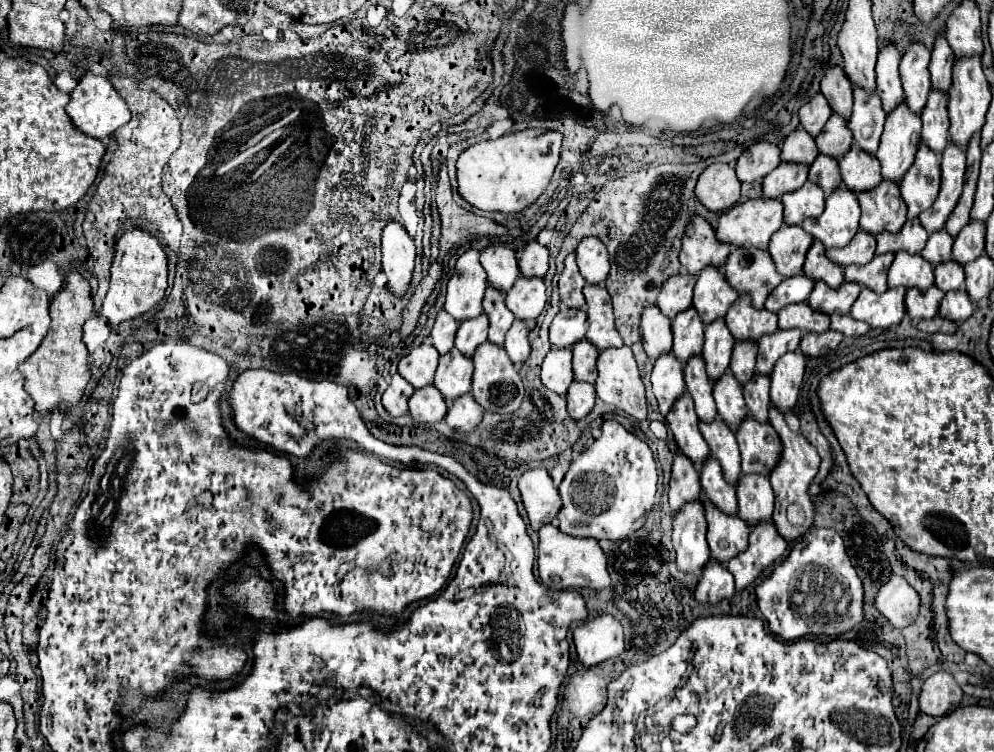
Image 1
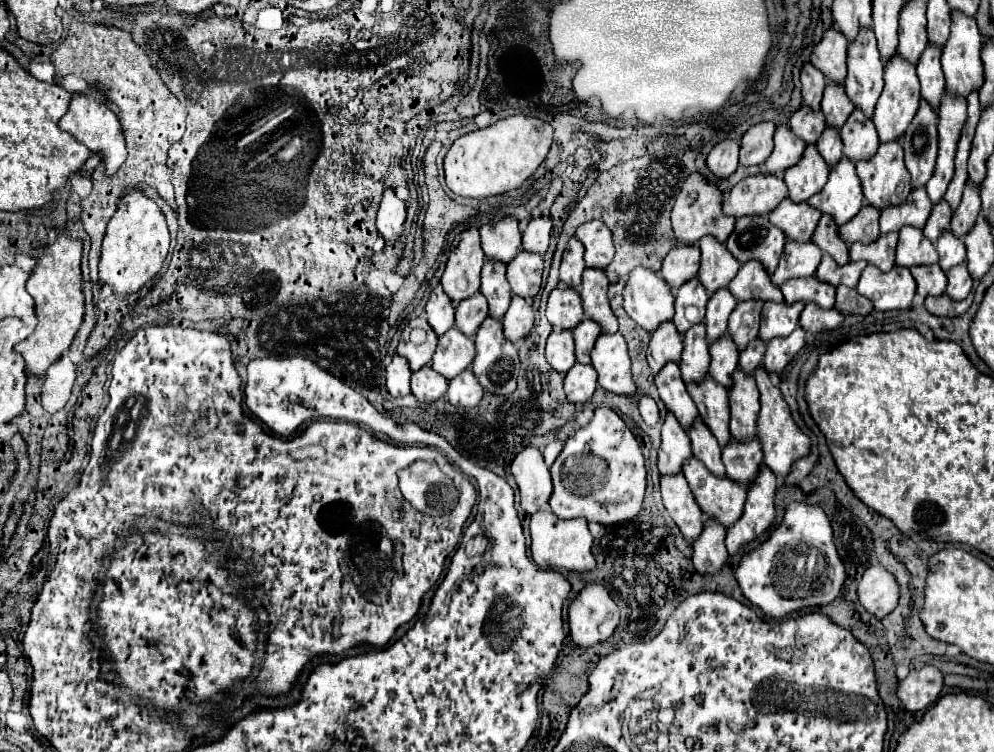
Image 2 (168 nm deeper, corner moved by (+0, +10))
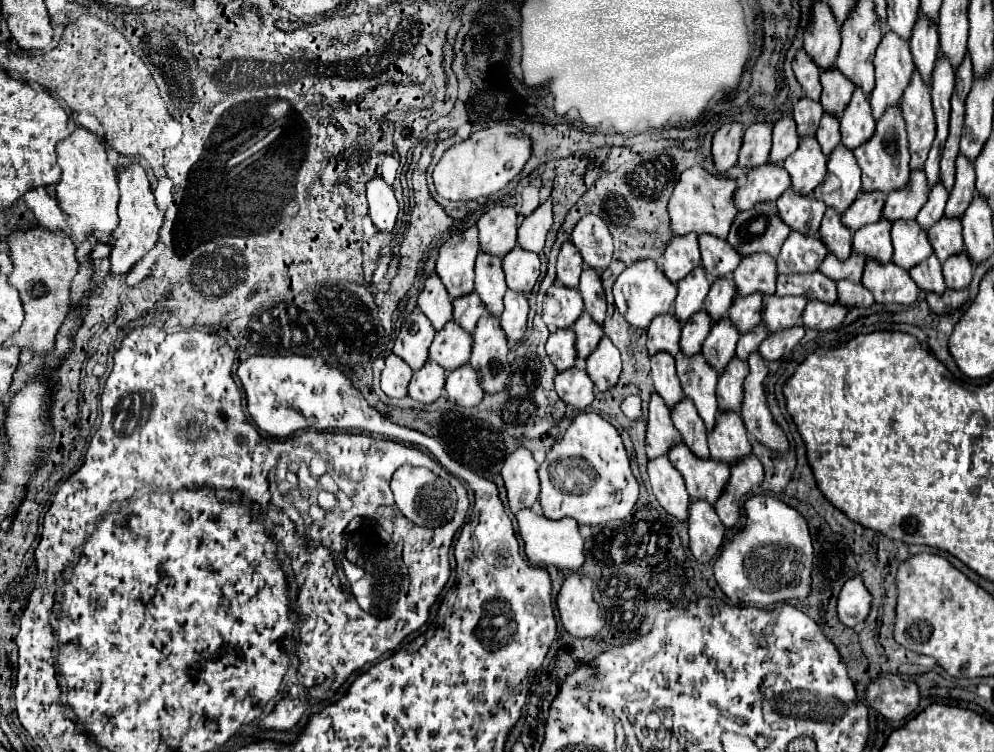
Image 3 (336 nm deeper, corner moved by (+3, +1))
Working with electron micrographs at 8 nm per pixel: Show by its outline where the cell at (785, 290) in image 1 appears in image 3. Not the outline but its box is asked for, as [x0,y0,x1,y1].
[778,233,828,273]

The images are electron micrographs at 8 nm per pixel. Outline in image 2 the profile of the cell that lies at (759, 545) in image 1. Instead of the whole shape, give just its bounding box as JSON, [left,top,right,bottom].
[725,464,775,554]

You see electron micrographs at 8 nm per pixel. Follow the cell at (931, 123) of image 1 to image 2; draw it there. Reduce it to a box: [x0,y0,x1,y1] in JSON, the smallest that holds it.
[917,44,945,108]

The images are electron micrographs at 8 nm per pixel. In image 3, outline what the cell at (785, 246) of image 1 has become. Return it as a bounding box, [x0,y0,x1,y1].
[776,189,826,237]

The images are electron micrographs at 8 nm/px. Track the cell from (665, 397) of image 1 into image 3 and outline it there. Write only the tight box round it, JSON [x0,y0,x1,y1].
[648,315,680,357]

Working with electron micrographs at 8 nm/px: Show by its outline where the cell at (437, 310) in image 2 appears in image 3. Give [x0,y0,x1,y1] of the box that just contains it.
[418,273,452,331]

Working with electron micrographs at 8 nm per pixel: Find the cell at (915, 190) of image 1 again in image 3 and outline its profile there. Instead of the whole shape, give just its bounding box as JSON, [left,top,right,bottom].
[902,71,936,171]

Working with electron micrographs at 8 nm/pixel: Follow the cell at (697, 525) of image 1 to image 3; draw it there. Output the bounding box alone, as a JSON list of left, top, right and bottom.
[648,457,690,521]

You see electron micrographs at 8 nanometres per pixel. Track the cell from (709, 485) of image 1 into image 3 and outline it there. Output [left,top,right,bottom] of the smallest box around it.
[672,399,708,459]

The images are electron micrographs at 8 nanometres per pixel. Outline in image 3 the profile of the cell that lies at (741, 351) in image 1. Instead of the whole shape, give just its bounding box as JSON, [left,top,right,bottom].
[728,293,762,333]

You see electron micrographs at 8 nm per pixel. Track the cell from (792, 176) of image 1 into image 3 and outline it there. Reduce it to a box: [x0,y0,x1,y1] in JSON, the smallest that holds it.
[770,117,800,165]

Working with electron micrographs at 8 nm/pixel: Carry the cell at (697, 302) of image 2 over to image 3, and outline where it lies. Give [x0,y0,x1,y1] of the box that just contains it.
[674,267,710,323]

